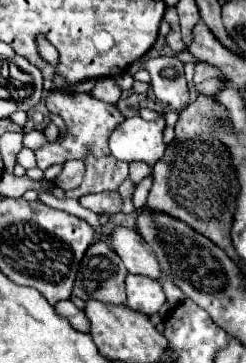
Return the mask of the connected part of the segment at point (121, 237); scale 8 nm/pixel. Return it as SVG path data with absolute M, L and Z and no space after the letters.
M117 226L115 232L111 234L111 242L113 242L119 258L123 260L125 268L131 274L141 274L141 276L161 280L159 260L155 260L151 246L145 244L145 240L139 236L139 232L125 228L125 226Z

